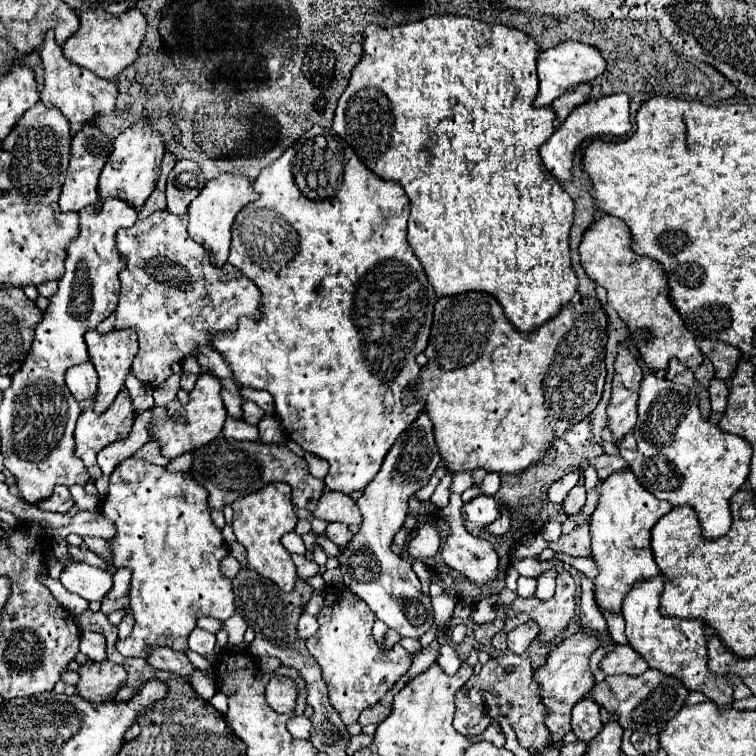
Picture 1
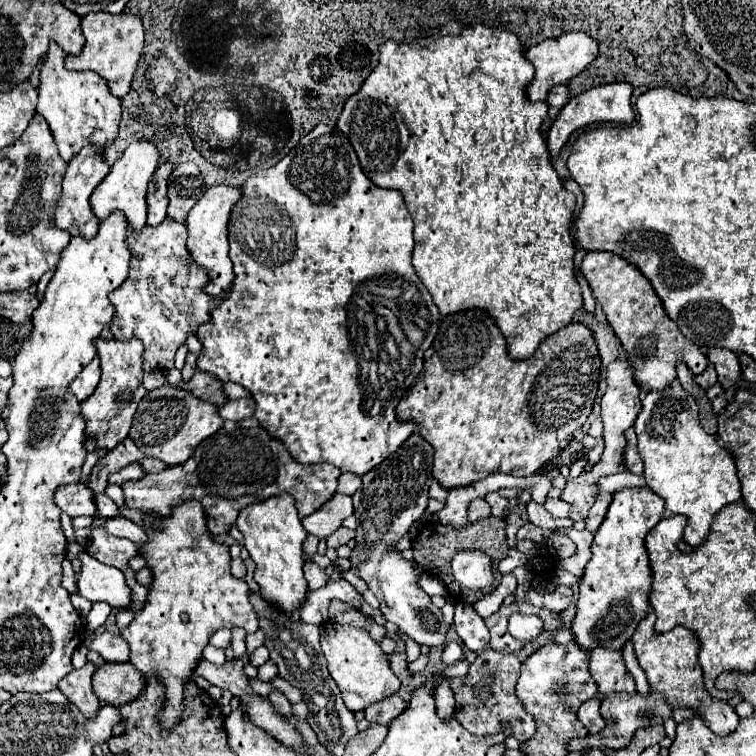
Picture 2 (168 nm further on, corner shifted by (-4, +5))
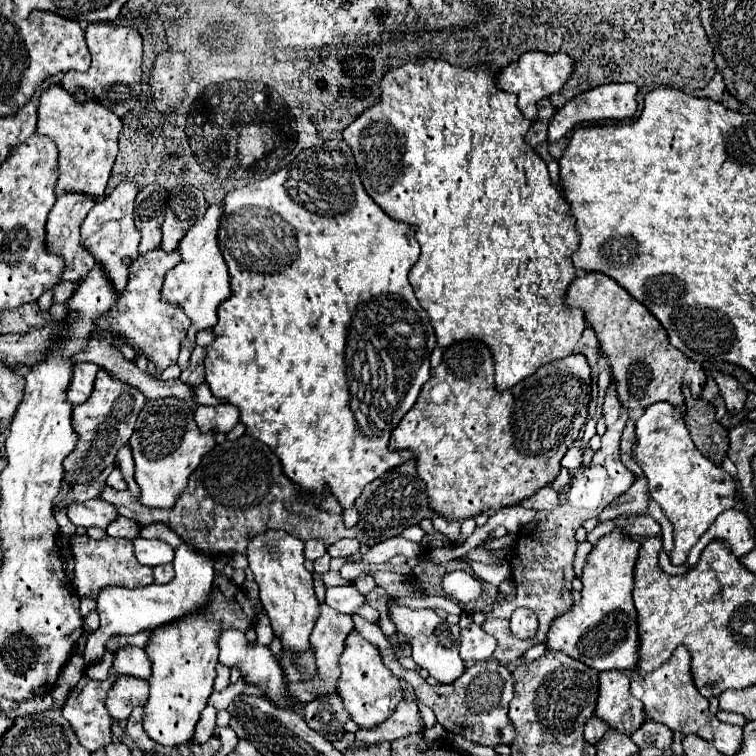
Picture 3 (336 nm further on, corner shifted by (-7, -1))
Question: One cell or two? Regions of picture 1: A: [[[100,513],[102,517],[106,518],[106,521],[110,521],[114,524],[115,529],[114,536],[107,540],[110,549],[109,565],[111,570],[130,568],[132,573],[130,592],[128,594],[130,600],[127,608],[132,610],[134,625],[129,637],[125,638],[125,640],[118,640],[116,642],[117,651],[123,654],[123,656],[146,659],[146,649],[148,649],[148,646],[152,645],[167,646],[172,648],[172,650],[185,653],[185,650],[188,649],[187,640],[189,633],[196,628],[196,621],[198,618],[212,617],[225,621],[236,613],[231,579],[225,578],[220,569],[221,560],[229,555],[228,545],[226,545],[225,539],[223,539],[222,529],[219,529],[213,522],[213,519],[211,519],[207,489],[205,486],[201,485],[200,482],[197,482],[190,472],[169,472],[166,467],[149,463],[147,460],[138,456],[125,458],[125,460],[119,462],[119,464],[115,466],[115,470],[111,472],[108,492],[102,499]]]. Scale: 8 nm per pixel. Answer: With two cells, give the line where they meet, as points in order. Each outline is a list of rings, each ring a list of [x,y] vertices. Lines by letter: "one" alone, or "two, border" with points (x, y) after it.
A: one

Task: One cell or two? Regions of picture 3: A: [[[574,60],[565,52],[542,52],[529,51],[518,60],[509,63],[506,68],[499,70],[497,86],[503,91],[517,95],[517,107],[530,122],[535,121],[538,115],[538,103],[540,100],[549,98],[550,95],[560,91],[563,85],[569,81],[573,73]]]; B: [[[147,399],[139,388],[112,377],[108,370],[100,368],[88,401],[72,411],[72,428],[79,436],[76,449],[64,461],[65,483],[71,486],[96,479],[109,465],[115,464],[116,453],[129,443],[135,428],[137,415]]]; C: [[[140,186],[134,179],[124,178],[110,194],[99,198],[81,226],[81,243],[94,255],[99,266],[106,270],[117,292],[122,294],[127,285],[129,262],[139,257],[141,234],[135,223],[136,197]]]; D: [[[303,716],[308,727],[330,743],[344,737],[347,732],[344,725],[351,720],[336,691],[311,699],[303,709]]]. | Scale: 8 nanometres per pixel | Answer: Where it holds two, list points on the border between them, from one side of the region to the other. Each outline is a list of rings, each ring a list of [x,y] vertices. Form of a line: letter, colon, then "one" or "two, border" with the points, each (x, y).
A: one
B: one
C: one
D: one

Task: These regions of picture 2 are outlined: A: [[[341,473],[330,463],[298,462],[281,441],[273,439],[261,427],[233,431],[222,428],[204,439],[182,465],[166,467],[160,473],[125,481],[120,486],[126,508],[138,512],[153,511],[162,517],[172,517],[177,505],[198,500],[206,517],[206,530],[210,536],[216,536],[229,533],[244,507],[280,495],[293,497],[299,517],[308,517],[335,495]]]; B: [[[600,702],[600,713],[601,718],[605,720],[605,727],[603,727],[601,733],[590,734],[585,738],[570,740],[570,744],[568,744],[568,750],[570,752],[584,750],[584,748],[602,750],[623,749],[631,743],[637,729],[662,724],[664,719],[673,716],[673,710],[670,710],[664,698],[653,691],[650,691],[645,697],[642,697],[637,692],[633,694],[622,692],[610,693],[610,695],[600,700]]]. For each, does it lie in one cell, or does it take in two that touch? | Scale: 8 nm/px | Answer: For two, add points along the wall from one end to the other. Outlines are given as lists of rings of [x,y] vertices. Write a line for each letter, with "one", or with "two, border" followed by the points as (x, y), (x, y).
A: one
B: one

